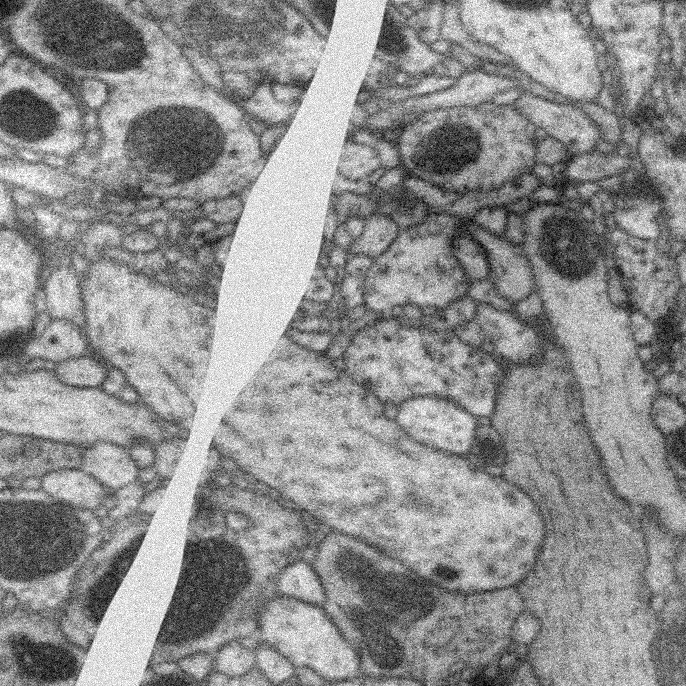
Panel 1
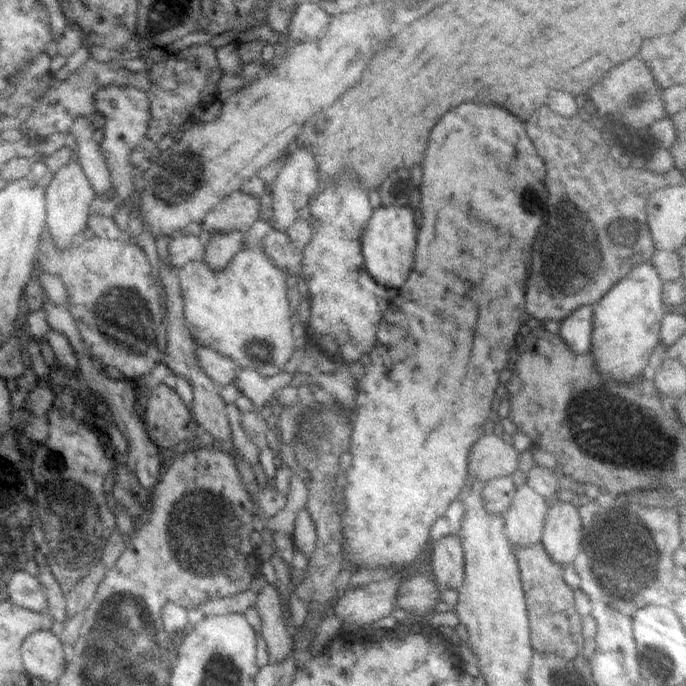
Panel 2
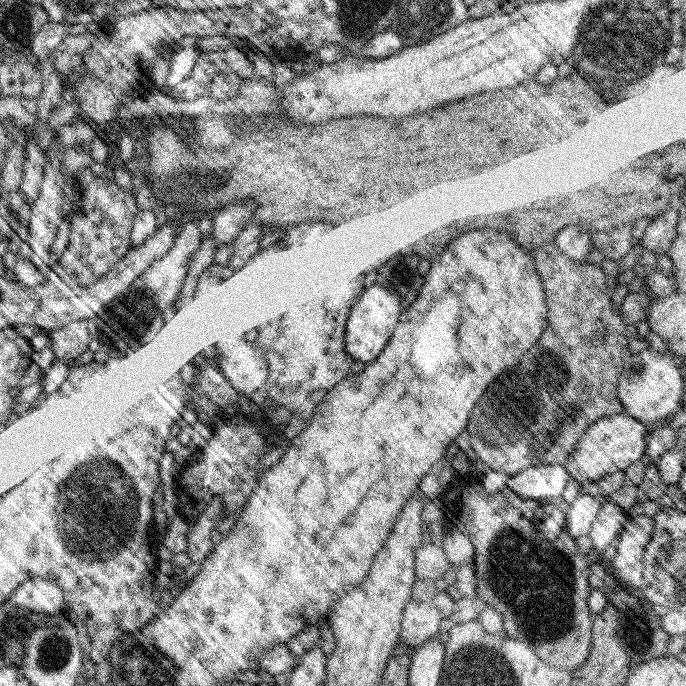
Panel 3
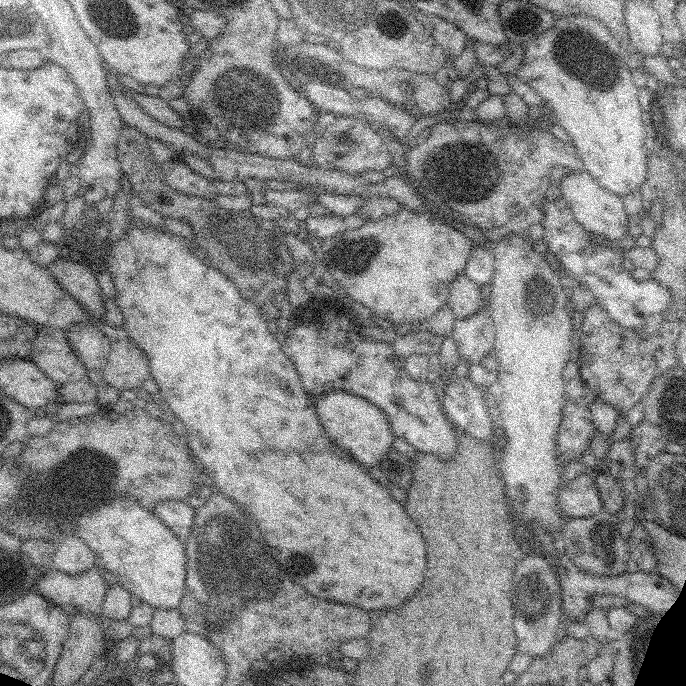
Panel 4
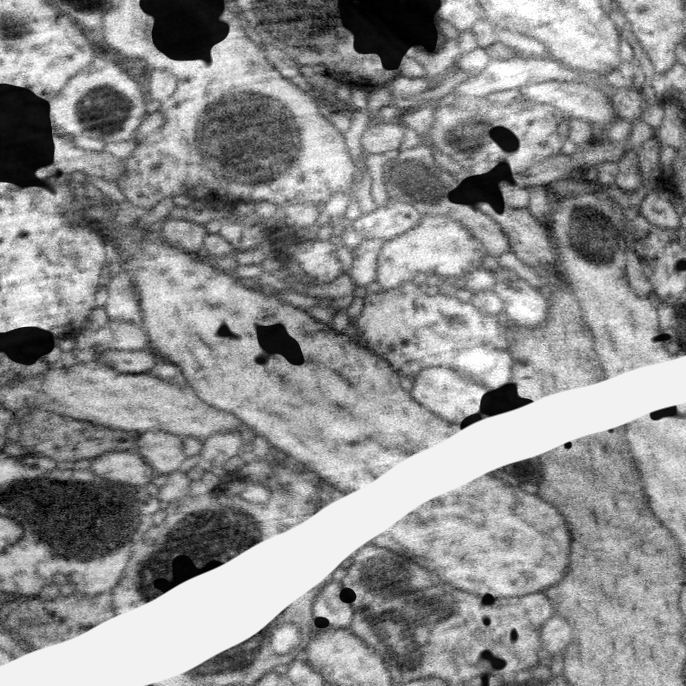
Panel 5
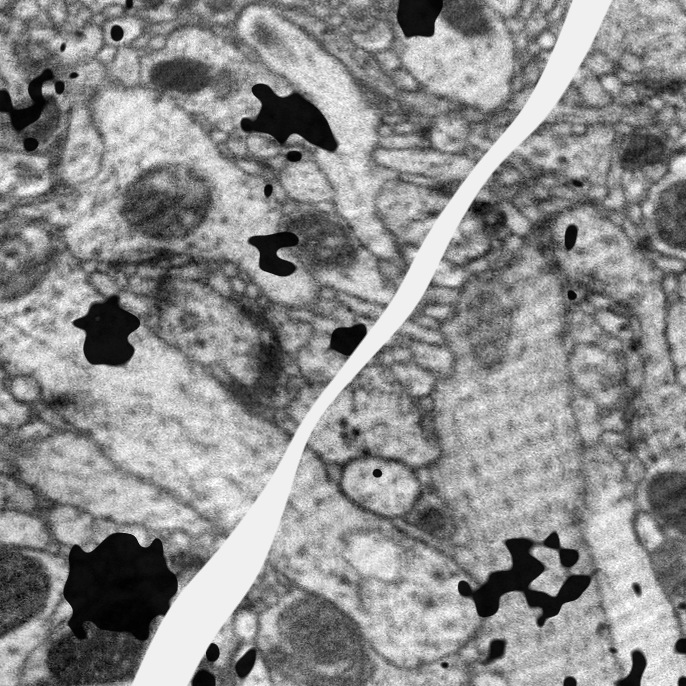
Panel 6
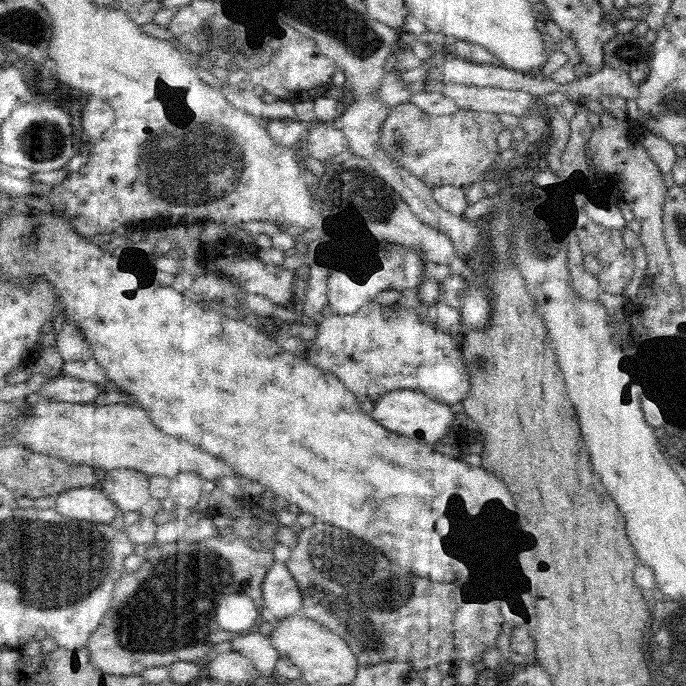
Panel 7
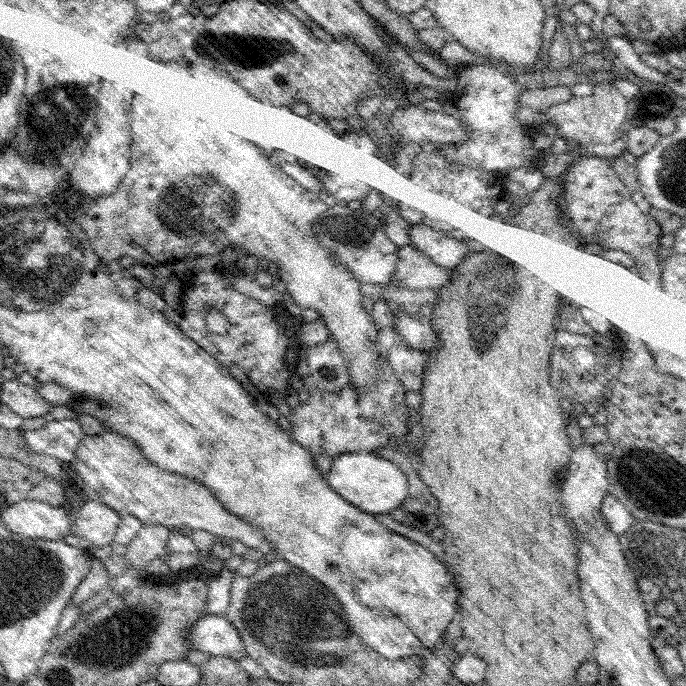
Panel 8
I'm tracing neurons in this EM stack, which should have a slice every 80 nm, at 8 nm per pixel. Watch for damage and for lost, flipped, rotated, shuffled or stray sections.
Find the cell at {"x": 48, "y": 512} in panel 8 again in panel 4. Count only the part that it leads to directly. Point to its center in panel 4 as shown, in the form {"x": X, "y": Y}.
{"x": 21, "y": 380}

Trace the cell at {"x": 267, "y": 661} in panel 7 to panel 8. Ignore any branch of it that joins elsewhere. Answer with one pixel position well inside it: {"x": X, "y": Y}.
{"x": 181, "y": 674}

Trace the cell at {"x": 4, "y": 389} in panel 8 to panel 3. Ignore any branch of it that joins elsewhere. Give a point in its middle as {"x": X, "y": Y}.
{"x": 307, "y": 683}

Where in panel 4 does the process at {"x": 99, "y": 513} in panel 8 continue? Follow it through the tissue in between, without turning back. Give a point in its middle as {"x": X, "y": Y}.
{"x": 52, "y": 354}

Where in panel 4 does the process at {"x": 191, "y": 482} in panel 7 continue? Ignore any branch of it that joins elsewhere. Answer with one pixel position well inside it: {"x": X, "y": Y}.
{"x": 126, "y": 367}

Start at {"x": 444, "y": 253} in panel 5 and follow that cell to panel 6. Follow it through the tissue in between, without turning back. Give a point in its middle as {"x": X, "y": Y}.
{"x": 326, "y": 359}

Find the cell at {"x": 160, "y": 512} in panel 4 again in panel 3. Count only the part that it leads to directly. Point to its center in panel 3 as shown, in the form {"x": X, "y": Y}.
{"x": 541, "y": 482}

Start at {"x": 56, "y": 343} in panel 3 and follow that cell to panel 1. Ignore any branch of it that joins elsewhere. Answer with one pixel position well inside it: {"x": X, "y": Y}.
{"x": 354, "y": 161}

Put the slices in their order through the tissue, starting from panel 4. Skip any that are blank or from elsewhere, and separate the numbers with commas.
4, 2, 1, 5, 7, 3, 6, 8

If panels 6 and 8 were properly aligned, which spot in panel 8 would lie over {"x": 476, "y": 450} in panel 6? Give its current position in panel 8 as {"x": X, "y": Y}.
{"x": 469, "y": 448}

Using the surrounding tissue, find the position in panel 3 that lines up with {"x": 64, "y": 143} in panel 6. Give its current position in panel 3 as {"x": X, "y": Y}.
{"x": 27, "y": 618}

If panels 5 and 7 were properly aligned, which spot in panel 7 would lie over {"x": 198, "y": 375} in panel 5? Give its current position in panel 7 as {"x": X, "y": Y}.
{"x": 157, "y": 400}

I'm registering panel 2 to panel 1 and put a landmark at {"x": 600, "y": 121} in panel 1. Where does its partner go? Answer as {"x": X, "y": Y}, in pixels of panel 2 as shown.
{"x": 54, "y": 181}

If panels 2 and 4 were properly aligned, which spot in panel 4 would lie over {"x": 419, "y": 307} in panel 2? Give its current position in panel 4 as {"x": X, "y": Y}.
{"x": 286, "y": 409}

